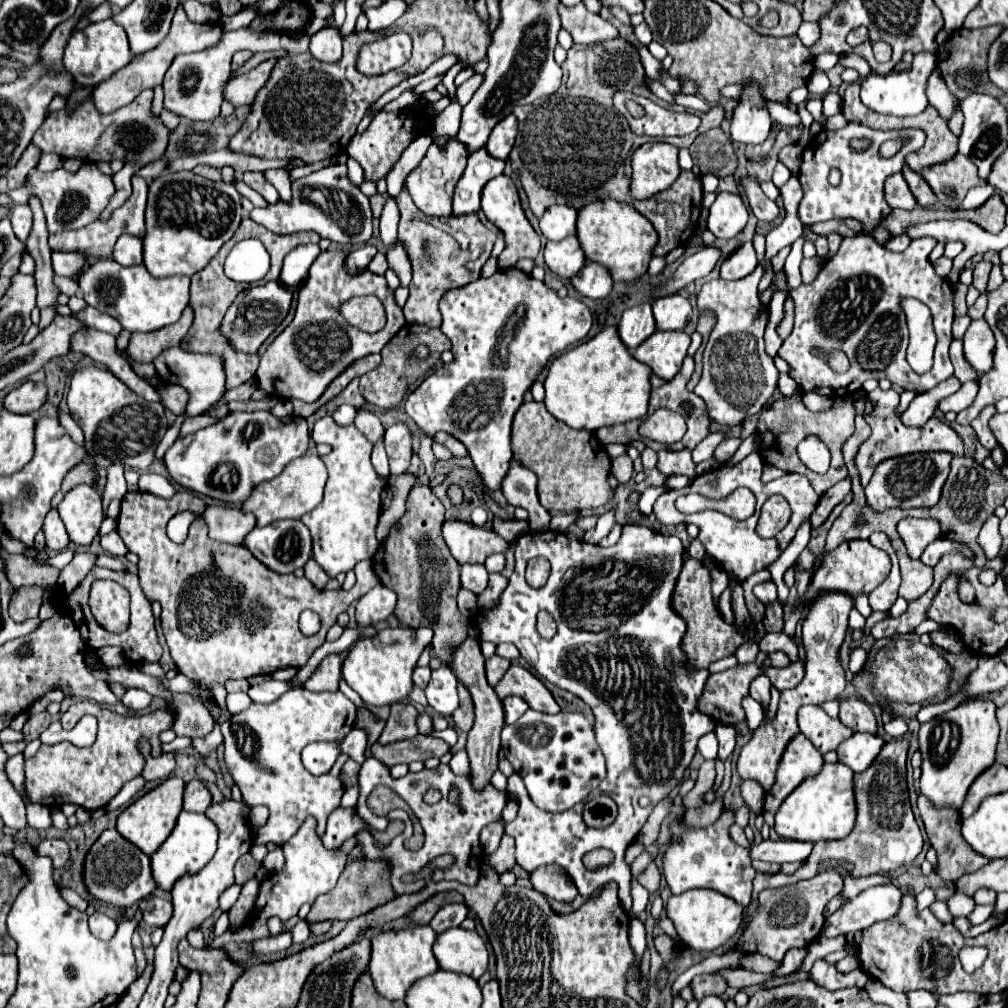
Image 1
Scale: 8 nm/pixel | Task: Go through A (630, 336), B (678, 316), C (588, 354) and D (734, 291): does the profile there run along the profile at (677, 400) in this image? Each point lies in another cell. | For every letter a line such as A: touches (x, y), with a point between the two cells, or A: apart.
A: apart
B: apart
C: touches (648, 400)
D: touches (704, 404)

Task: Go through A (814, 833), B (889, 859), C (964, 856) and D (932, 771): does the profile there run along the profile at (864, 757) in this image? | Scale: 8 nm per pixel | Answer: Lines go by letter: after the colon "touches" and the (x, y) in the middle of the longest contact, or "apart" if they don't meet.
A: touches (846, 766)
B: touches (872, 761)
C: apart
D: apart

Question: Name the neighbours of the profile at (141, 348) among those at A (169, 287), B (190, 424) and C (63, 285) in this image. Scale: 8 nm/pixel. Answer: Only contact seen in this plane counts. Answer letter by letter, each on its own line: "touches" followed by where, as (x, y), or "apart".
A: touches (162, 327)
B: apart
C: apart

